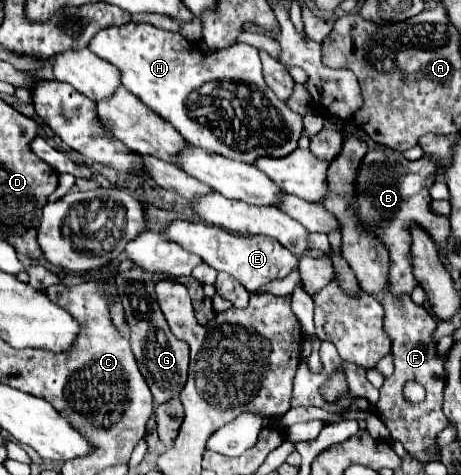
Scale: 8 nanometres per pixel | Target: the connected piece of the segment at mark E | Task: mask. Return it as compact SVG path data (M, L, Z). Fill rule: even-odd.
M183 220L171 222L165 234L185 250L201 256L217 272L227 272L233 278L237 278L249 292L275 278L285 278L291 270L297 268L297 258L291 256L287 248L283 248L277 240L271 240L269 236L237 236L217 226L209 226L203 222L193 224Z

